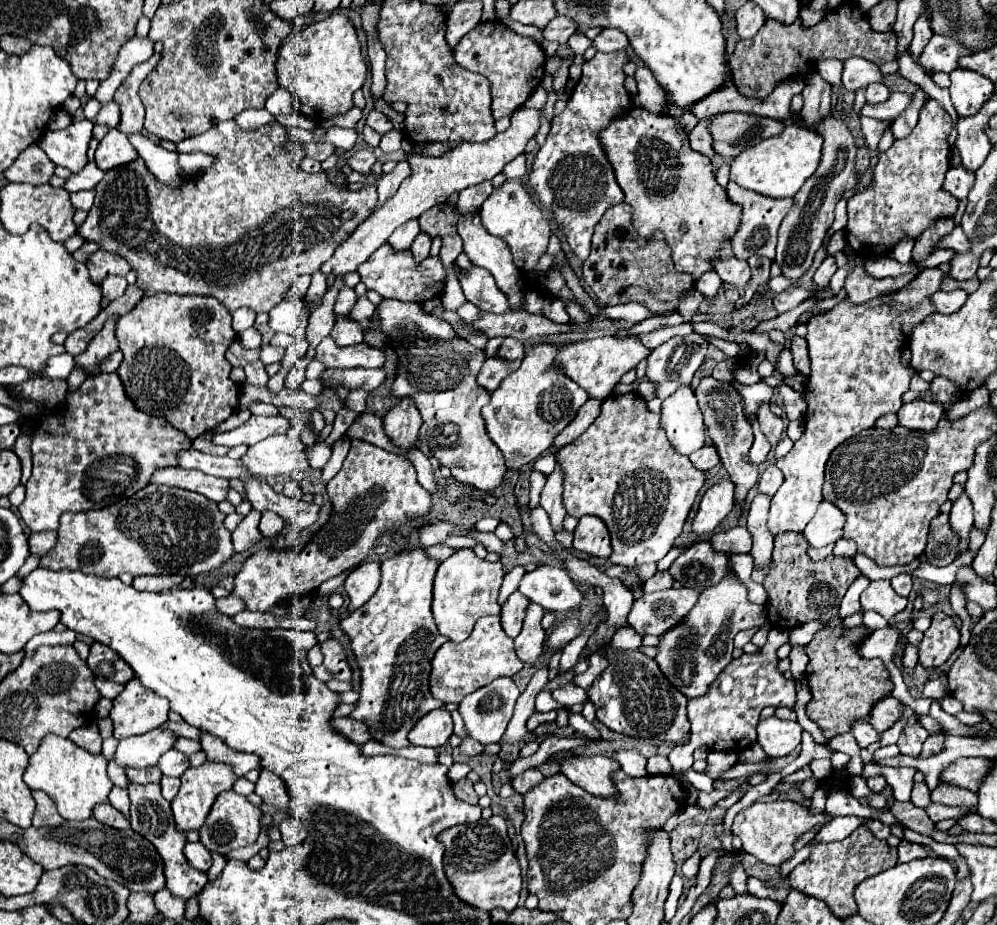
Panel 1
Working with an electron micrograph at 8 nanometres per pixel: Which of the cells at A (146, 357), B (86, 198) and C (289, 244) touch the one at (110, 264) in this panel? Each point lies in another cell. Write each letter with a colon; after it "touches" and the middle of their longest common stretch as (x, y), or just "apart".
A: apart
B: apart
C: touches (117, 255)

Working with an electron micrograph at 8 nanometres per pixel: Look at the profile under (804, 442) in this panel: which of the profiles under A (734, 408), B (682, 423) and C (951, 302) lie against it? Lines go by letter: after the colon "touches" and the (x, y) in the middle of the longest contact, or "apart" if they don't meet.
A: apart
B: apart
C: touches (931, 301)

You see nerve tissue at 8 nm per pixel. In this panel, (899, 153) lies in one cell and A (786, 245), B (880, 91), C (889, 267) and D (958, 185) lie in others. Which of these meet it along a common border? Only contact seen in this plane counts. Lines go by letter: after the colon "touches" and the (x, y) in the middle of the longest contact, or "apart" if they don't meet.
A: touches (853, 168)
B: apart
C: touches (875, 257)
D: touches (948, 189)

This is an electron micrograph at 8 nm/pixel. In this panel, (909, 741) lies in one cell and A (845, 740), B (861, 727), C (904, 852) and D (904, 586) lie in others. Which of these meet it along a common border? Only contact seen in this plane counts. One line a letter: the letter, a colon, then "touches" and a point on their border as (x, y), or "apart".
A: apart
B: apart
C: apart
D: apart

